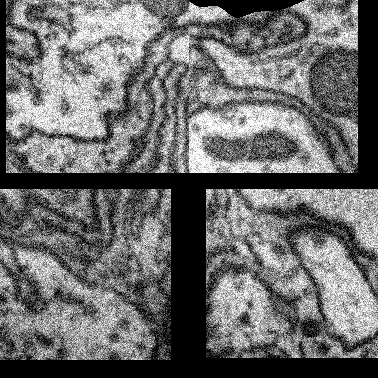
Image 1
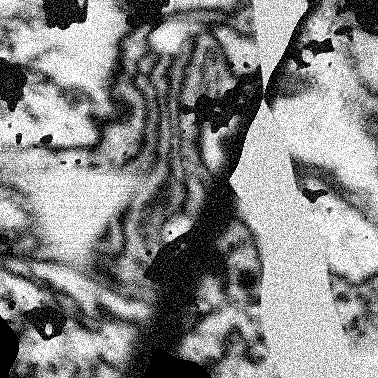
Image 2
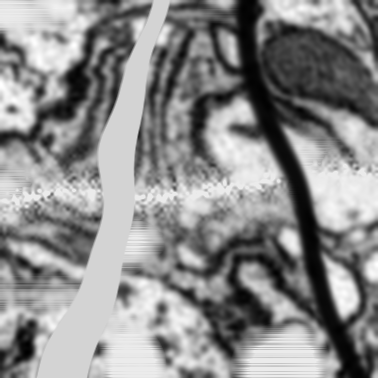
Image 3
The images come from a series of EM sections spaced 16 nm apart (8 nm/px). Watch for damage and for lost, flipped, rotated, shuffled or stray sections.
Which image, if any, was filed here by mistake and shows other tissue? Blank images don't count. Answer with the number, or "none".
none

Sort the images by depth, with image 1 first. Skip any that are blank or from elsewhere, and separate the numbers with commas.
1, 2, 3

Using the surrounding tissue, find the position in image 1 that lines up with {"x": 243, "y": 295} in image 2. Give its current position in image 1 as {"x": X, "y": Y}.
{"x": 308, "y": 342}

